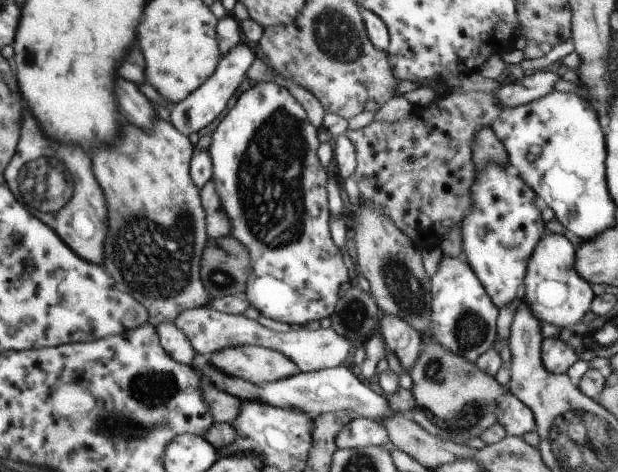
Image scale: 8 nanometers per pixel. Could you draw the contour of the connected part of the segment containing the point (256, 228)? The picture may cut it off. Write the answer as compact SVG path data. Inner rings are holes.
M259 82L238 96L237 102L227 115L221 120L216 130L211 135L211 146L208 148L209 156L212 160L212 180L217 186L217 194L221 198L222 209L229 216L231 222L230 236L241 242L249 250L251 258L251 268L253 272L247 278L247 290L244 296L249 300L253 308L257 308L260 314L267 318L272 318L279 322L290 324L291 327L306 325L308 322L330 318L335 312L337 300L339 300L339 290L344 282L349 278L349 272L343 260L342 251L333 243L331 232L329 231L330 208L328 201L327 169L319 162L317 149L320 142L318 139L318 129L316 129L308 119L307 113L301 103L289 93L287 88L279 86L275 82Z

